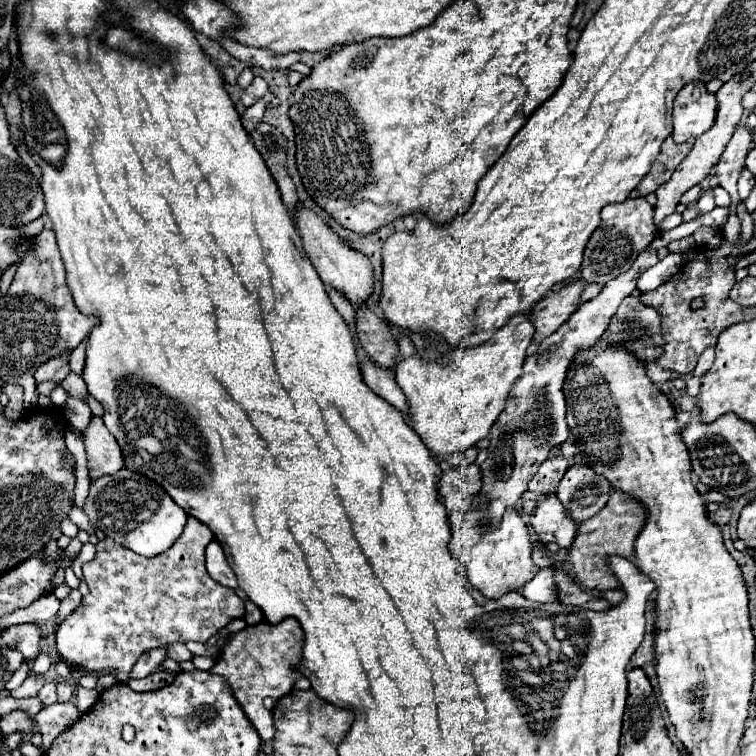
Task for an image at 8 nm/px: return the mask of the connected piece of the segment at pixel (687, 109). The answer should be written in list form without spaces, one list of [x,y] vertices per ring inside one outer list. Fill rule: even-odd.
[[[692,81],[674,99],[674,131],[672,139],[684,143],[690,137],[706,133],[716,117],[716,95],[706,89],[706,83]]]

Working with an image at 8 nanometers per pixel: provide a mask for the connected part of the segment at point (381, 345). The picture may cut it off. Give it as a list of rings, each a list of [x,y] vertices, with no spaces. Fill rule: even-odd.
[[[360,307],[356,311],[356,317],[358,317],[356,337],[362,345],[362,349],[378,365],[382,365],[384,369],[392,369],[392,365],[400,353],[392,327],[368,307]]]

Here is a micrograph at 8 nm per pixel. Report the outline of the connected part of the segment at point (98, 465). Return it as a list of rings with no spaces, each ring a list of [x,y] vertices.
[[[102,417],[90,419],[88,427],[82,431],[82,441],[86,447],[90,481],[96,481],[104,475],[114,475],[124,467],[120,447],[114,435],[106,429]]]

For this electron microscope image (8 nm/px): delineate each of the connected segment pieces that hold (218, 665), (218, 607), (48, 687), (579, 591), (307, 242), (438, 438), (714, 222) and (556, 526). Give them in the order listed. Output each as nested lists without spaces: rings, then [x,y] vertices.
[[[284,619],[276,625],[262,621],[258,625],[248,625],[246,629],[232,633],[210,667],[210,673],[226,677],[234,699],[256,727],[262,741],[270,741],[274,737],[274,719],[272,713],[262,705],[264,697],[284,697],[294,689],[294,683],[302,677],[298,671],[298,663],[302,657],[304,633],[296,619]]]
[[[188,517],[184,533],[164,553],[156,557],[140,557],[138,553],[116,545],[110,537],[96,543],[96,557],[82,565],[84,579],[88,583],[88,595],[84,595],[80,607],[72,611],[56,631],[56,649],[62,661],[78,665],[86,671],[114,671],[120,683],[128,681],[128,673],[138,657],[154,647],[188,641],[208,641],[230,619],[244,617],[244,601],[228,587],[216,583],[204,563],[204,549],[214,539],[214,533],[194,517]]]
[[[48,681],[48,683],[40,689],[38,699],[42,701],[44,707],[50,705],[50,703],[56,703],[56,683],[54,683],[54,681]]]
[[[556,567],[556,585],[558,585],[558,599],[566,605],[576,605],[592,611],[606,611],[610,607],[608,601],[598,599],[598,595],[590,595],[580,585],[572,583],[568,573],[560,571],[560,567]]]
[[[298,203],[294,209],[294,221],[296,221],[298,233],[304,243],[304,251],[308,255],[310,263],[314,265],[314,269],[318,271],[320,279],[324,281],[324,285],[334,287],[356,309],[360,305],[366,305],[374,291],[374,267],[372,267],[370,259],[364,253],[360,253],[358,249],[350,247],[350,243],[344,237],[340,237],[338,233],[334,233],[318,213],[304,207],[302,203]]]
[[[518,313],[518,315],[510,317],[510,321],[504,327],[500,327],[490,341],[486,341],[482,345],[466,347],[466,349],[456,347],[454,351],[444,353],[438,361],[424,359],[424,355],[416,349],[414,355],[410,355],[398,363],[396,383],[402,387],[402,391],[408,399],[408,405],[410,405],[408,415],[414,421],[412,427],[422,437],[422,441],[426,443],[426,447],[430,451],[434,451],[436,455],[458,453],[458,451],[472,447],[476,441],[480,441],[488,435],[492,423],[504,409],[504,403],[506,403],[512,383],[522,375],[522,363],[526,359],[526,349],[532,341],[532,335],[534,335],[532,319],[528,317],[528,313]]]
[[[716,207],[712,213],[708,213],[704,217],[704,225],[710,225],[714,229],[722,229],[724,223],[726,223],[726,219],[728,219],[728,211],[722,209],[722,207]]]
[[[546,493],[536,499],[536,509],[530,515],[530,525],[542,543],[556,541],[562,549],[568,549],[576,535],[576,523],[566,515],[564,505],[554,493]]]

